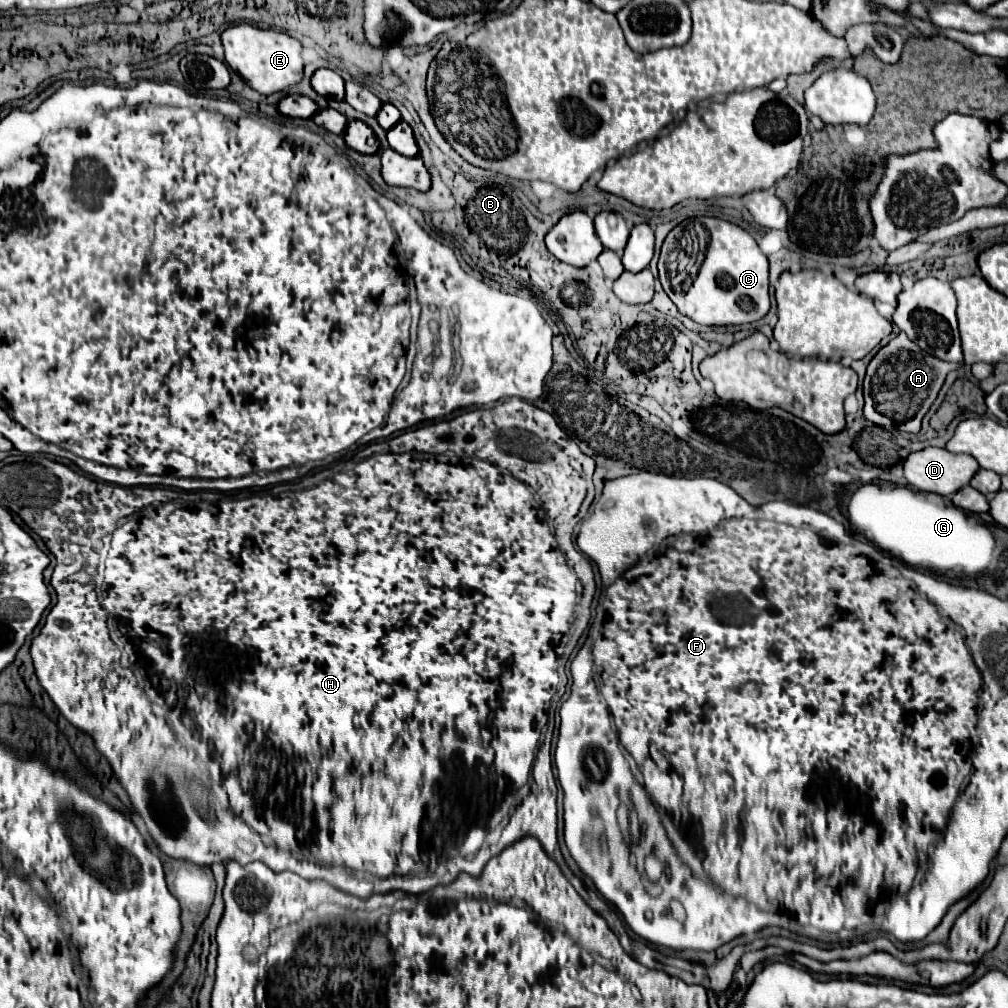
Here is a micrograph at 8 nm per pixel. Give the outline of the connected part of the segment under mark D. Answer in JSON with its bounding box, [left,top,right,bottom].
[903,448,979,496]

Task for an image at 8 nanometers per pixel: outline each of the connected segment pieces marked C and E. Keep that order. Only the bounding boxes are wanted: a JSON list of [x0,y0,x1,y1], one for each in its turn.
[[669,218,771,326],[221,24,303,94]]

